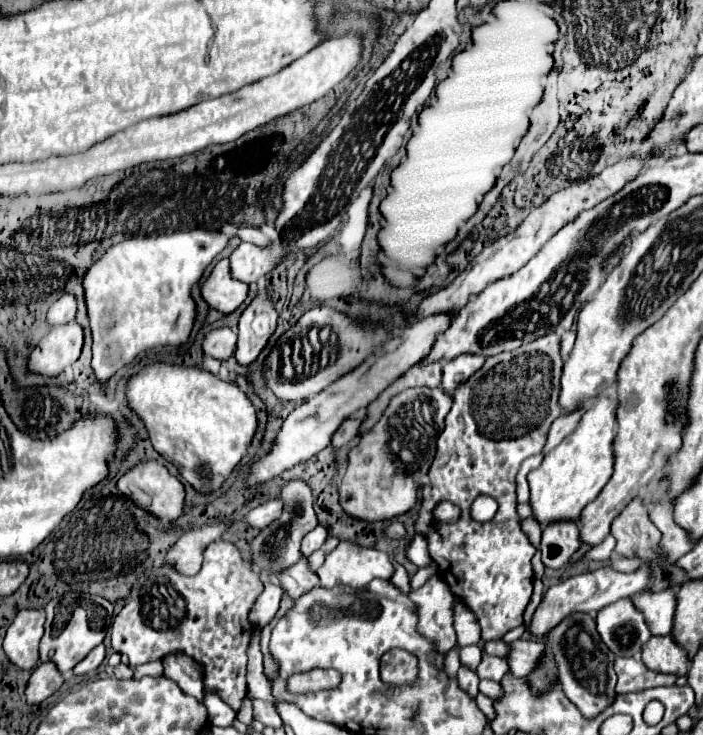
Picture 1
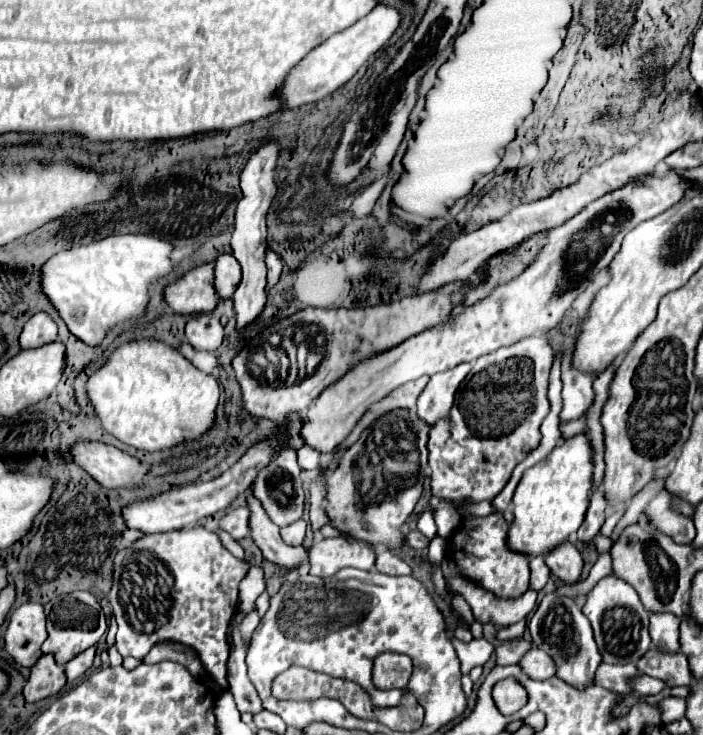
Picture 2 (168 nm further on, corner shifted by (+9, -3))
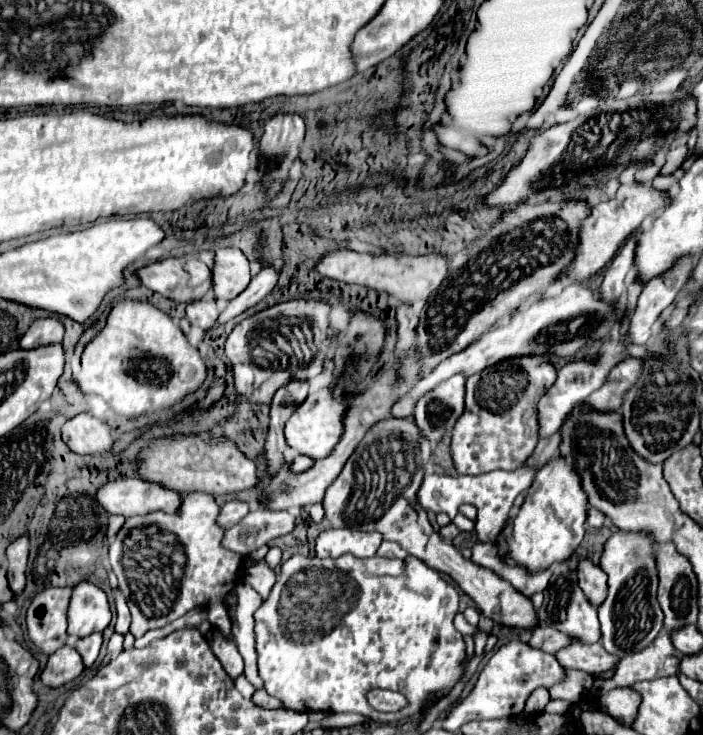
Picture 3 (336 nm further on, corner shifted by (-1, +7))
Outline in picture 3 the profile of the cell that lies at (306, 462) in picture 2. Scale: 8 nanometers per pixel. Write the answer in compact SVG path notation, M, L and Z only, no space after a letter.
M298 454L298 456L294 456L294 460L290 462L290 470L292 470L292 472L304 472L304 470L308 470L312 464L314 464L312 458L306 458L306 456Z

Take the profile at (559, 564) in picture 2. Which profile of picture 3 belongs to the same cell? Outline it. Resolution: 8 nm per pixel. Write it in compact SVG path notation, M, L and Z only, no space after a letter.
M582 560L578 566L578 580L584 596L592 606L600 606L606 600L606 574L600 566L594 566L590 560Z

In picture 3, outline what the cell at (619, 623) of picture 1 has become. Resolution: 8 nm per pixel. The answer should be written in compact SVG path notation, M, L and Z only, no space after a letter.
M614 530L604 544L600 568L608 574L608 598L598 608L602 626L602 646L620 658L646 648L660 632L664 614L656 600L658 570L654 560L654 540L644 532Z

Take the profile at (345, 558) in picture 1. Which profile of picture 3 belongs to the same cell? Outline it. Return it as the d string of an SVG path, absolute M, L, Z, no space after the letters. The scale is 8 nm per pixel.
M350 528L324 530L316 538L318 558L338 558L342 554L354 554L356 558L370 558L376 554L382 536L378 532L360 532Z

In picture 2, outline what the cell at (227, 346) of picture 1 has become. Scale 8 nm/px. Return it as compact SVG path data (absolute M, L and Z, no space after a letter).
M200 314L198 318L194 318L186 324L186 340L196 350L214 352L220 348L222 338L224 338L222 324L208 314Z

